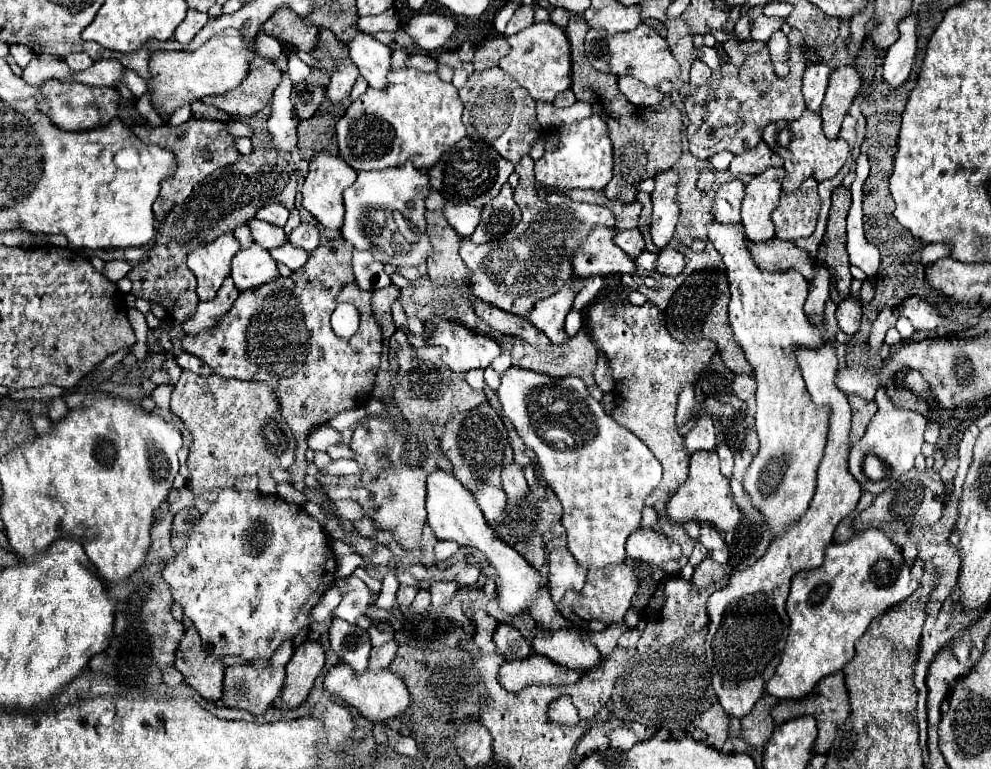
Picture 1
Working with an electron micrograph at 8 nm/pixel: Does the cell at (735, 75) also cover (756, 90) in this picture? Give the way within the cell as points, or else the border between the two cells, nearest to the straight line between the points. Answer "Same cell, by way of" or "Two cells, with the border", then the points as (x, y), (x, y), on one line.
Same cell, by way of (737, 84)

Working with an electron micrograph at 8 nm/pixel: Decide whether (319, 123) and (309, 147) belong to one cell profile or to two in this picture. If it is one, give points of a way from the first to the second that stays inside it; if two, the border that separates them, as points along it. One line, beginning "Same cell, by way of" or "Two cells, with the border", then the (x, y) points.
Same cell, by way of (313, 135)

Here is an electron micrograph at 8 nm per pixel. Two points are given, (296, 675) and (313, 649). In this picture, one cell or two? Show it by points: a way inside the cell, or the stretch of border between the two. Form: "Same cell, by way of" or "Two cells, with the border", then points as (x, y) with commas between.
Same cell, by way of (305, 664)

